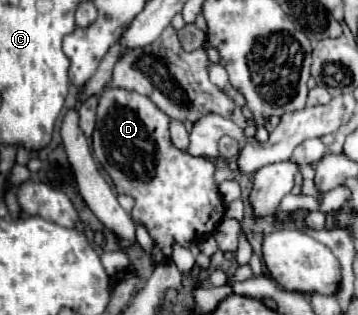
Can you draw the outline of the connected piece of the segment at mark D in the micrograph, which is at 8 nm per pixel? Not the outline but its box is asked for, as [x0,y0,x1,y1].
[91,87,225,257]

